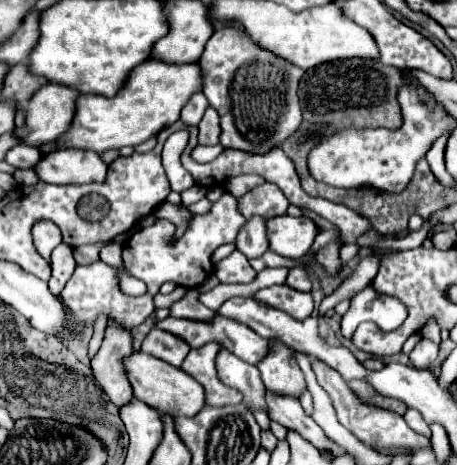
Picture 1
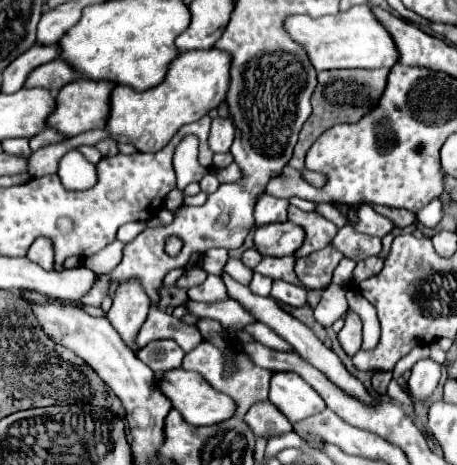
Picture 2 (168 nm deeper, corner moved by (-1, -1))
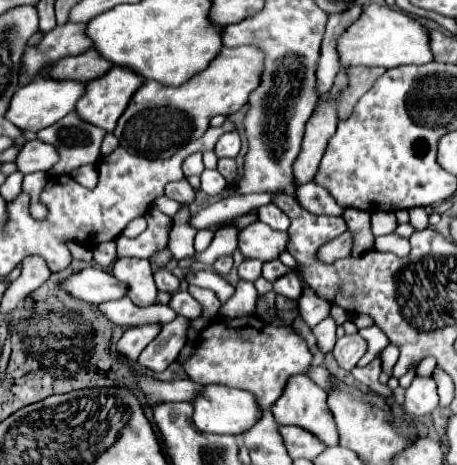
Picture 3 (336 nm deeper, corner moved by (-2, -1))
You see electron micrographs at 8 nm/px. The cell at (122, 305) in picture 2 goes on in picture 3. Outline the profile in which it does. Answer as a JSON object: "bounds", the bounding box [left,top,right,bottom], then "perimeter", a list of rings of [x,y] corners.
{"bounds":[114,257,156,307],"perimeter":[[[120,257],[114,265],[116,279],[124,281],[128,285],[128,297],[138,307],[154,305],[156,301],[156,285],[152,277],[152,265],[148,259],[136,259],[136,257]]]}

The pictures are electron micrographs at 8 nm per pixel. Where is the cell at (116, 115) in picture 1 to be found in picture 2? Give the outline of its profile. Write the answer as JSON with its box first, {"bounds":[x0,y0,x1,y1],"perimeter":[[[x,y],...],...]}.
{"bounds":[105,49,229,153],"perimeter":[[[219,49],[187,51],[179,53],[179,57],[171,61],[165,79],[157,87],[137,93],[131,87],[117,85],[109,99],[109,117],[105,125],[109,137],[117,143],[131,143],[139,151],[147,153],[163,149],[181,125],[201,119],[209,109],[215,109],[225,101],[229,85],[229,65],[229,53]]]}

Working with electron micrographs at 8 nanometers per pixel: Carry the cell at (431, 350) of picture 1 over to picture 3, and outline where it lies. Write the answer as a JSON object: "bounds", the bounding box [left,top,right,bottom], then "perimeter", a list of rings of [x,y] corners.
{"bounds":[404,377,438,417],"perimeter":[[[416,377],[412,385],[406,389],[406,401],[404,401],[406,413],[424,417],[430,415],[438,407],[438,393],[436,393],[436,383],[432,377]]]}

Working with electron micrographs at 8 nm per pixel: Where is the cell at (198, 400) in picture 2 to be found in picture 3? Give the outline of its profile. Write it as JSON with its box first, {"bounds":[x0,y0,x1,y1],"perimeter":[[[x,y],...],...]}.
{"bounds":[192,385,262,435],"perimeter":[[[224,385],[204,387],[204,391],[192,401],[192,405],[194,405],[194,423],[200,431],[206,431],[206,433],[242,435],[244,431],[250,431],[252,425],[262,415],[260,405],[256,403],[256,399],[250,391],[232,389],[232,387],[224,387]]]}

